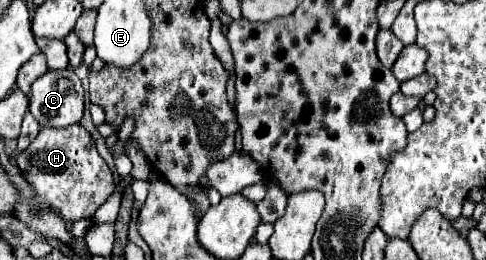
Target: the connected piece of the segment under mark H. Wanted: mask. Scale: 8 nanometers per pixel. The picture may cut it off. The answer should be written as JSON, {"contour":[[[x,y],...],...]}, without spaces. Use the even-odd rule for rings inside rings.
{"contour":[[[80,124],[68,128],[42,128],[28,150],[18,154],[16,162],[24,170],[28,184],[36,190],[38,200],[58,210],[66,222],[92,218],[116,188],[108,164],[100,158],[92,136]]]}

